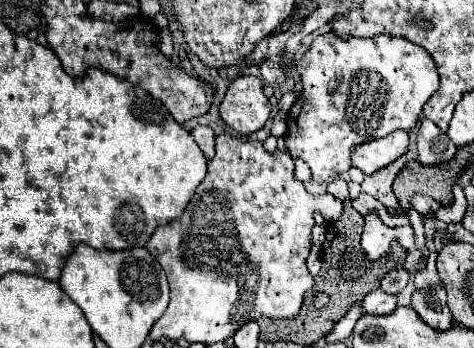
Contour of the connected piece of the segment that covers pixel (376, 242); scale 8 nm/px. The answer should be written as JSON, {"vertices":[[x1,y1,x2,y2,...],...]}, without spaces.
{"vertices":[[370,213,364,217,366,225,364,225,364,233,362,233,362,249,366,251,368,259,378,259,382,255,386,255,388,245,392,239,398,239,402,247,416,249,414,243,414,229,410,225,406,227,388,227,380,221,378,215]]}

